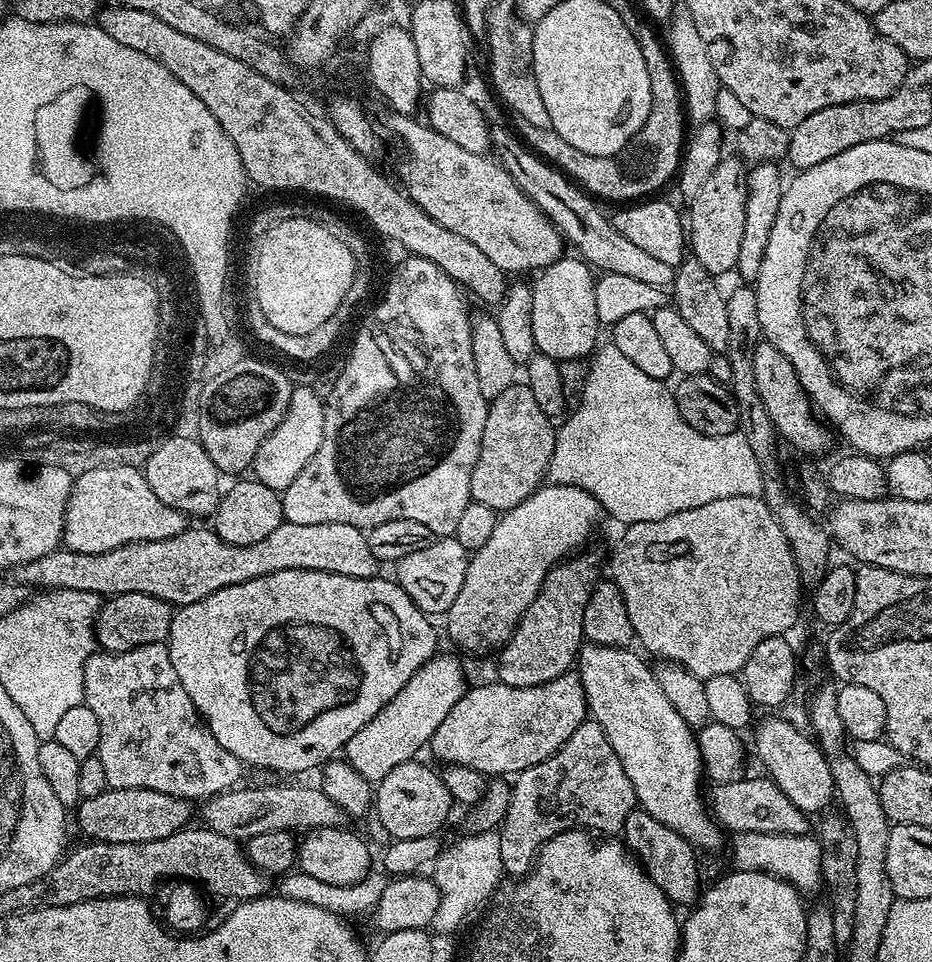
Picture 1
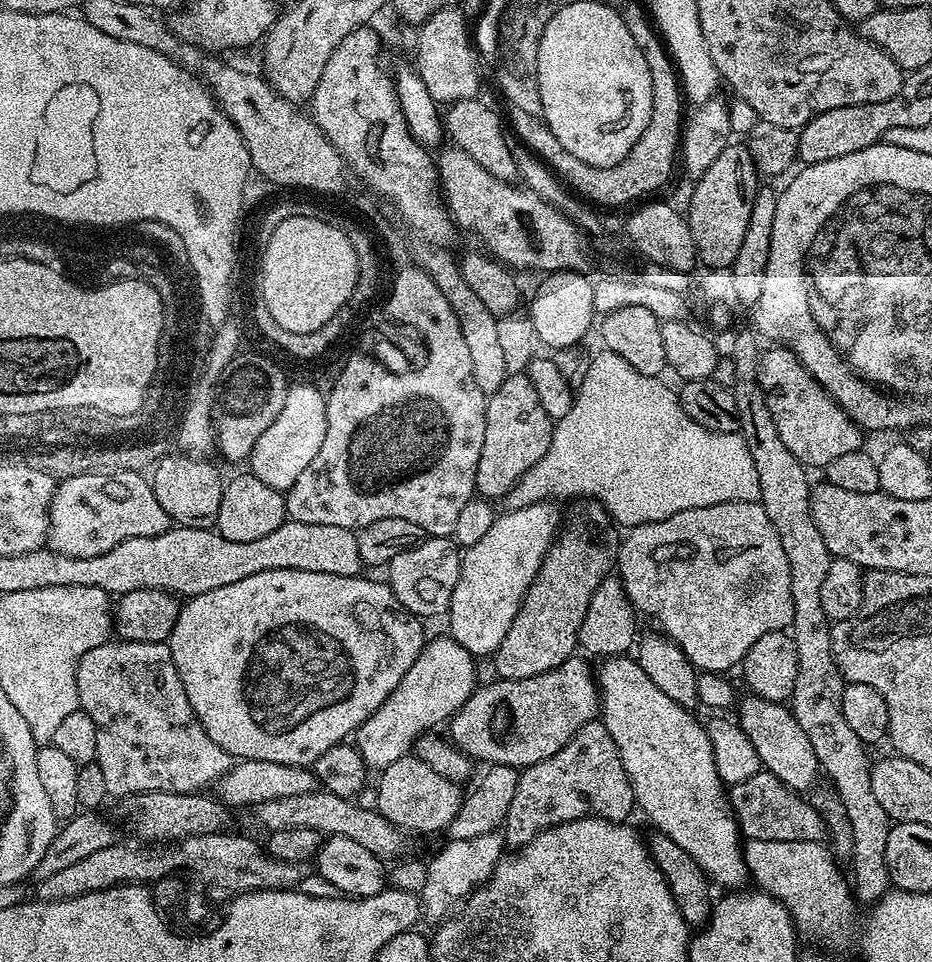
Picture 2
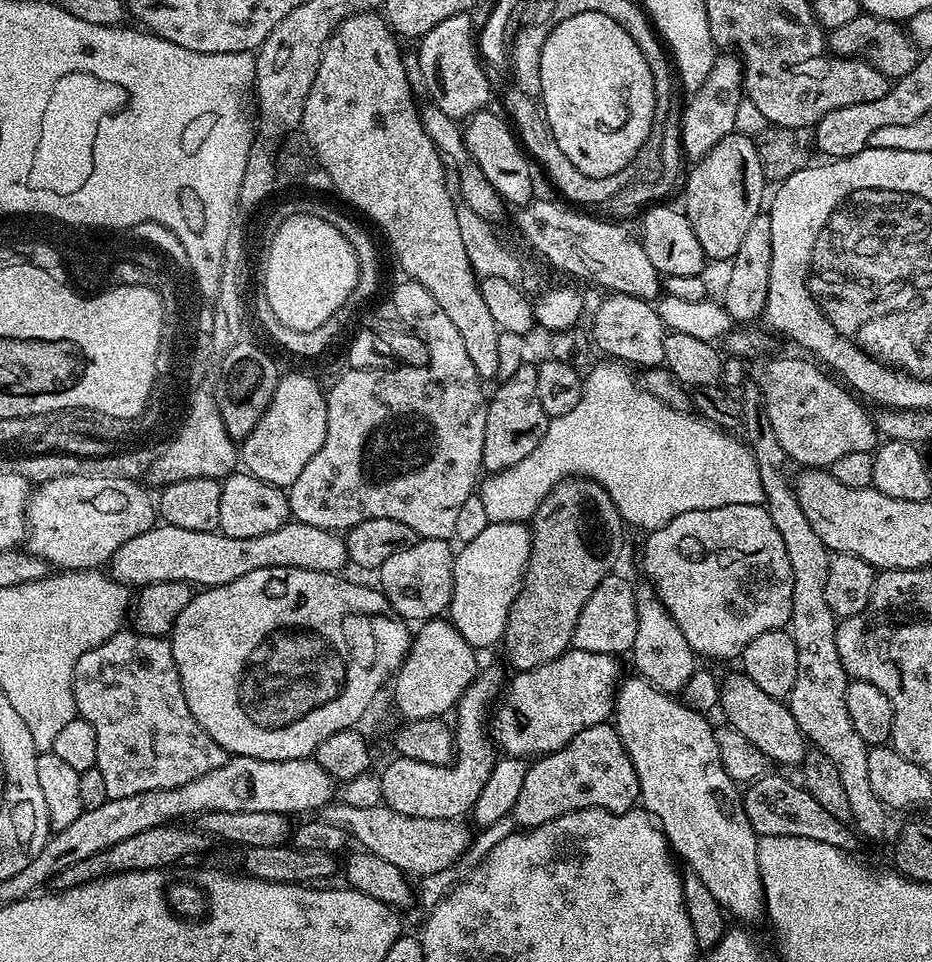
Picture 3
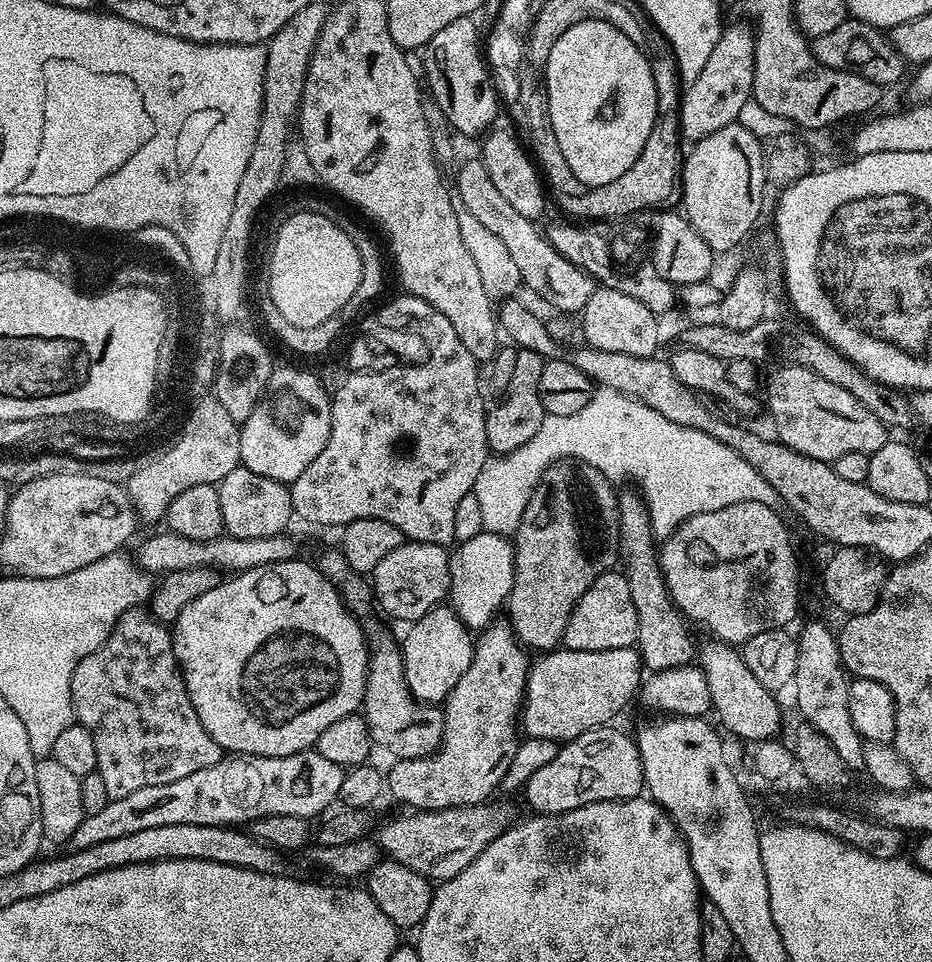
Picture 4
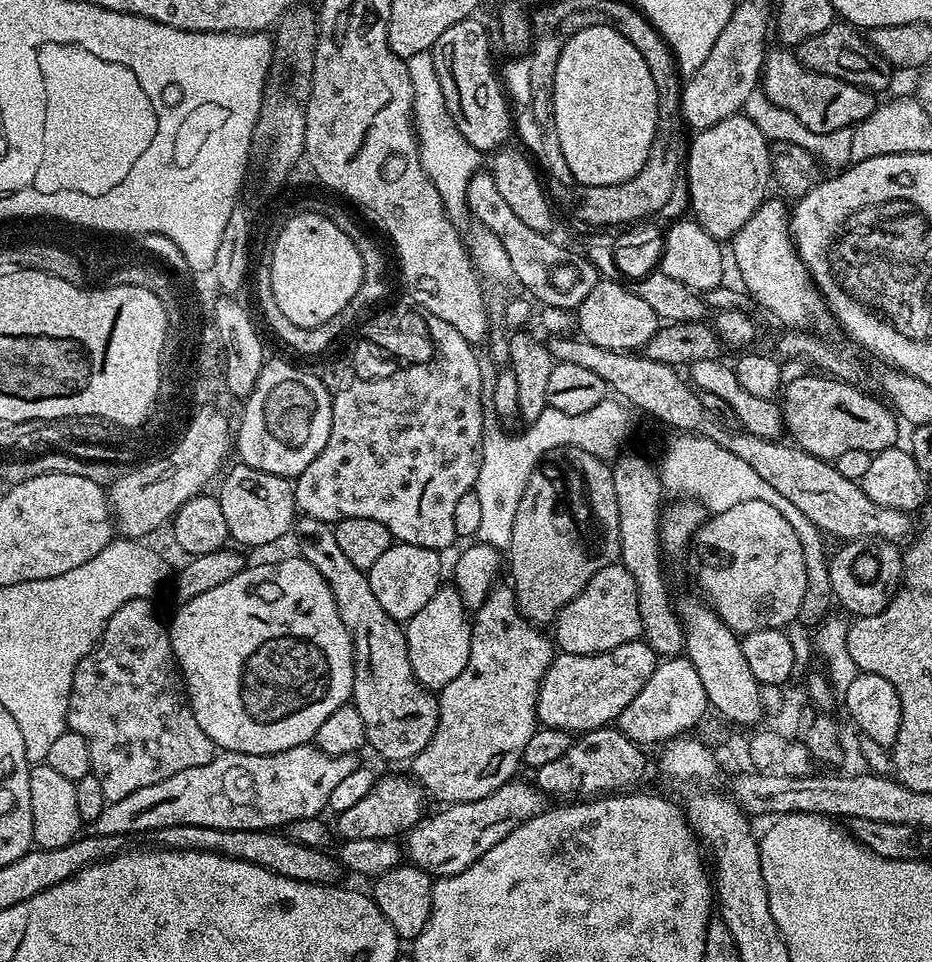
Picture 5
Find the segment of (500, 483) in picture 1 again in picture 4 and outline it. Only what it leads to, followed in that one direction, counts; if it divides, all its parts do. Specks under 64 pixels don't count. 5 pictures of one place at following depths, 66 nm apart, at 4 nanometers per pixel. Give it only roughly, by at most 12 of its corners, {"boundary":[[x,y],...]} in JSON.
{"boundary":[[521,348],[500,404],[487,409],[493,453],[517,452],[546,424],[546,361]]}

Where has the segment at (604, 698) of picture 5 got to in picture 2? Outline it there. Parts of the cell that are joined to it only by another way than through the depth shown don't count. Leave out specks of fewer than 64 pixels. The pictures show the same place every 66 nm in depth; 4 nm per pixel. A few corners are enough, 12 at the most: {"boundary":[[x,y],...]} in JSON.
{"boundary":[[579,655],[493,679],[454,713],[473,761],[519,770],[562,750],[600,710]]}

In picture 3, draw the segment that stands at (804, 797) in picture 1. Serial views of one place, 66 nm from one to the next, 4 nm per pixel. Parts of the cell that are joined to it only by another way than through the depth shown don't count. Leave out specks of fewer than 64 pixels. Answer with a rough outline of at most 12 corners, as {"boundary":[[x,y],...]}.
{"boundary":[[743,671],[720,684],[719,711],[768,762],[804,762],[783,699]]}

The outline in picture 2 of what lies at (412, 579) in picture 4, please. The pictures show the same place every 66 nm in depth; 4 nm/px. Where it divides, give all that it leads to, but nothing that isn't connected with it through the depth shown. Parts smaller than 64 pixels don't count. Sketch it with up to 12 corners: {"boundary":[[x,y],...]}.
{"boundary":[[428,536],[386,565],[386,583],[418,617],[443,617],[461,549]]}

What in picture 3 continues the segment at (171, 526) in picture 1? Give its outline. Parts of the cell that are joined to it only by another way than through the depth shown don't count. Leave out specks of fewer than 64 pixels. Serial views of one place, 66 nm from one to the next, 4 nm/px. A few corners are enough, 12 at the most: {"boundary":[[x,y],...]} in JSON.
{"boundary":[[54,478],[28,498],[27,551],[107,565],[157,523],[126,478]]}

